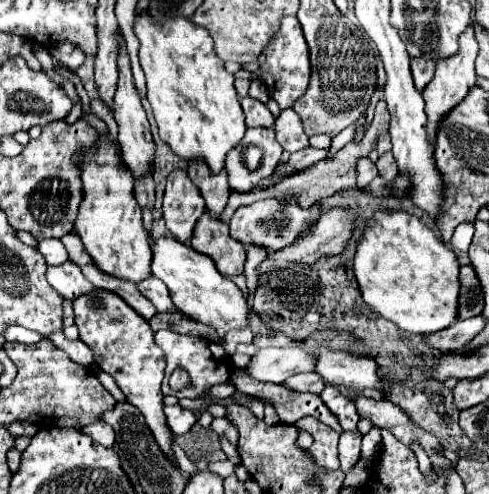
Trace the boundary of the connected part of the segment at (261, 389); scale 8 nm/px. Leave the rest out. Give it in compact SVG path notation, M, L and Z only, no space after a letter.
M239 371L239 375L235 375L233 383L245 395L253 395L253 397L271 401L279 419L287 425L293 425L299 417L313 415L315 419L331 425L335 431L343 431L343 429L339 429L339 423L335 423L335 417L331 415L331 411L327 411L323 407L323 401L319 399L319 395L289 391L289 389L285 389L281 385L273 385L273 383L259 383L255 379L243 377L243 371Z

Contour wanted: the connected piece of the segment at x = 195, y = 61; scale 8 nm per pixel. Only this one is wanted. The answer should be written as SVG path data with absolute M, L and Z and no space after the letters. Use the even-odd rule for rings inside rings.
M147 13L137 15L135 19L135 35L139 39L139 61L141 69L145 73L147 81L147 99L151 103L159 137L173 149L175 155L181 159L203 159L211 173L217 175L225 165L225 155L239 145L243 139L247 125L245 115L239 105L237 91L233 87L233 75L229 75L223 67L223 61L215 55L211 35L203 31L201 27L195 27L195 23L187 19L175 19L167 23L167 27L155 27L151 19L147 19Z

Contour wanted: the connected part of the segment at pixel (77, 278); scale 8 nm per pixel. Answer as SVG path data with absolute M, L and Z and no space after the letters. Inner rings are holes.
M65 261L59 267L49 267L47 281L63 299L69 299L69 301L75 301L77 297L87 295L95 289L93 283L87 281L85 275L79 271L79 267L75 267L75 263L71 261Z

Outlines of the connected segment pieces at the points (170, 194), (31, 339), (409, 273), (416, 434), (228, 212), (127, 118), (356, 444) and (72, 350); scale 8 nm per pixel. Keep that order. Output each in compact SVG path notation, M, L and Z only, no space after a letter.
M175 171L167 177L167 189L163 197L163 219L173 237L187 243L193 237L197 219L205 213L205 203L197 187L187 179L185 171Z
M11 325L7 327L5 335L3 335L7 341L19 341L19 343L35 343L35 341L41 341L43 337L39 333L33 333L33 331L27 331L19 325Z
M377 211L357 245L353 269L363 301L399 329L431 335L455 323L459 261L417 217L403 211Z
M365 395L353 397L353 403L355 403L355 409L361 417L367 417L379 429L391 431L405 445L413 439L419 439L423 449L429 453L431 463L435 467L447 469L449 461L435 451L437 447L441 447L439 441L433 435L419 431L419 427L415 427L415 423L411 423L411 419L407 419L407 415L403 415L403 411L399 411L399 407L395 407L393 403L387 403L385 399L371 399L371 397L365 397Z
M380 100L375 108L371 127L365 131L365 137L363 137L361 143L357 143L357 145L349 143L339 155L335 155L335 159L329 159L329 161L323 159L323 161L311 165L309 169L303 169L303 171L299 171L299 173L295 173L295 175L283 179L281 183L277 183L277 185L271 187L271 189L253 189L253 191L249 191L249 193L231 193L229 203L227 203L227 207L225 207L223 215L221 215L221 219L223 219L223 221L229 221L231 215L235 213L235 209L239 209L241 205L251 205L251 203L255 203L255 201L259 201L259 199L267 199L267 197L279 197L279 199L281 199L281 197L287 197L287 195L299 195L299 203L303 203L303 205L307 207L307 203L315 203L315 201L319 201L319 199L325 199L325 197L335 195L335 193L345 191L345 189L355 189L355 177L357 177L355 165L357 165L357 159L359 159L359 157L367 157L367 155L371 153L371 149L375 147L379 135L388 132L390 118L390 113L387 110L385 102Z
M125 41L119 43L119 65L117 67L119 67L119 81L117 81L117 91L115 91L115 121L119 125L119 145L123 151L123 161L127 163L129 169L133 169L135 175L139 175L149 169L149 163L155 155L155 143L153 143L153 137L149 131L149 121L145 117L145 109L143 109L141 99L133 87Z
M357 429L349 433L341 433L339 439L341 471L349 471L359 461L359 447L361 447L361 433Z
M57 329L57 333L53 333L53 335L49 333L45 339L57 343L57 347L61 347L61 349L63 349L75 363L79 363L79 365L83 365L83 367L91 367L91 365L95 365L91 349L89 349L81 339L77 339L77 341L69 341L69 339L63 335L63 329Z

